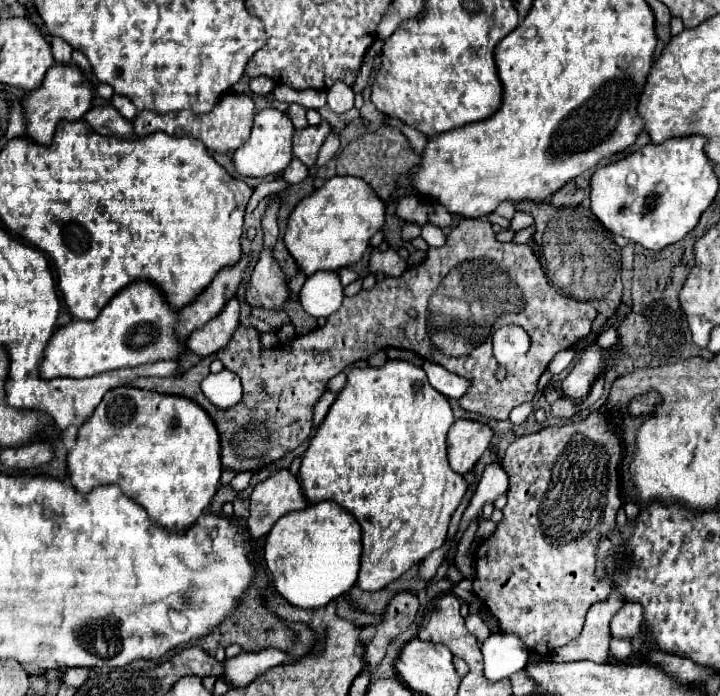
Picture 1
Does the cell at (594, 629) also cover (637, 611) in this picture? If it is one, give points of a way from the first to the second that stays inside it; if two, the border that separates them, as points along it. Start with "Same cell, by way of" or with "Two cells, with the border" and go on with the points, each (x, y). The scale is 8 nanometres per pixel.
Two cells, with the border (612, 639), (610, 623), (613, 619), (613, 616), (623, 607), (624, 603)

